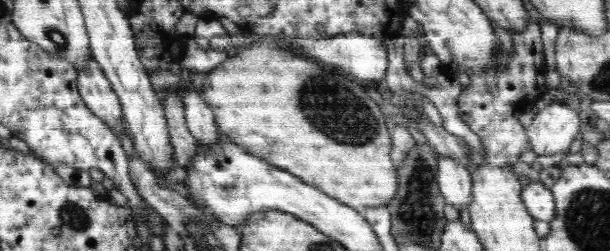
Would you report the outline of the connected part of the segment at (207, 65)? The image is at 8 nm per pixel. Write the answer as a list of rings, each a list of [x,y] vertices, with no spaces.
[[[191,36],[187,40],[184,53],[177,65],[178,68],[190,69],[199,78],[203,73],[208,73],[221,62],[225,62],[230,51],[218,51],[211,48],[207,51],[201,48],[196,39],[196,36]]]

